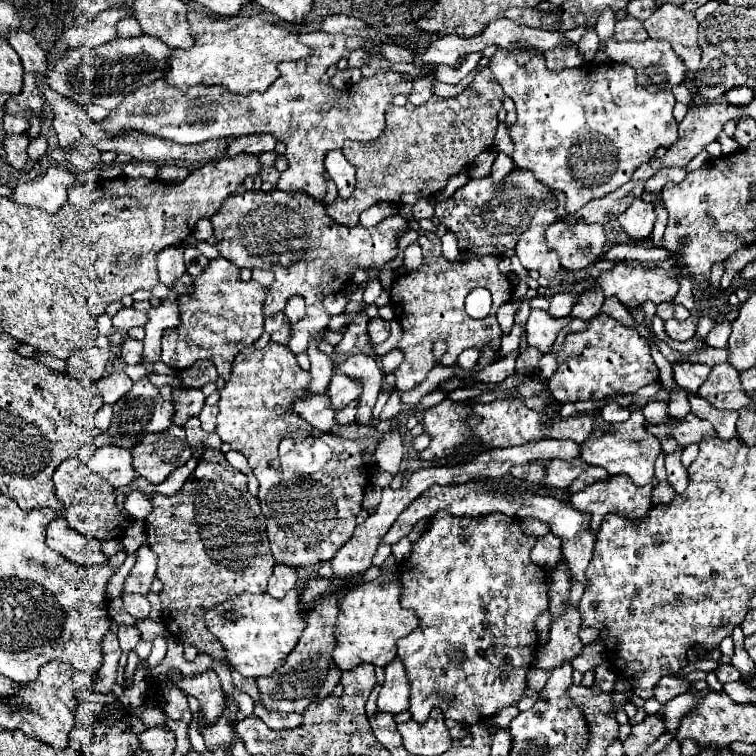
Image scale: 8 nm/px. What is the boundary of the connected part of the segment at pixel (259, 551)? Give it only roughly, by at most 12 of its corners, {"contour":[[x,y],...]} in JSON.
{"contour":[[206,448],[144,520],[162,622],[212,660],[208,610],[266,592],[246,476]]}

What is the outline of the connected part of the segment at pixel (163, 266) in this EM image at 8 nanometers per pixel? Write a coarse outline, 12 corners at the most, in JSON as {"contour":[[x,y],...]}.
{"contour":[[184,244],[158,256],[158,274],[168,288],[186,274]]}

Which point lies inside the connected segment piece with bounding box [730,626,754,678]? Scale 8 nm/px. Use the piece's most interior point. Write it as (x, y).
(740, 659)

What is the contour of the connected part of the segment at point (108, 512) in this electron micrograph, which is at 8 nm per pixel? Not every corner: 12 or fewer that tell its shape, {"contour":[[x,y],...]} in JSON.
{"contour":[[80,458],[54,472],[62,516],[94,540],[132,524],[114,488]]}

